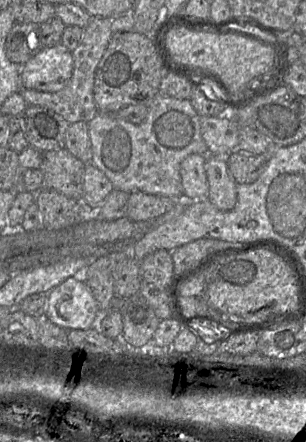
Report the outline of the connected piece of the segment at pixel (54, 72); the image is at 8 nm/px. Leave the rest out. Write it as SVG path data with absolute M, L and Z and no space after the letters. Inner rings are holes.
M60 44L43 47L20 66L20 87L41 92L57 92L63 89L72 76L71 52Z

